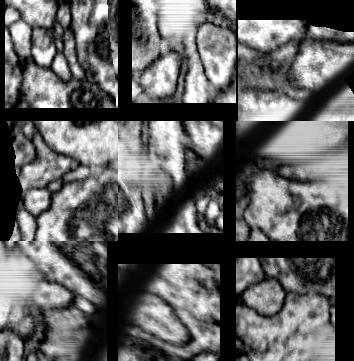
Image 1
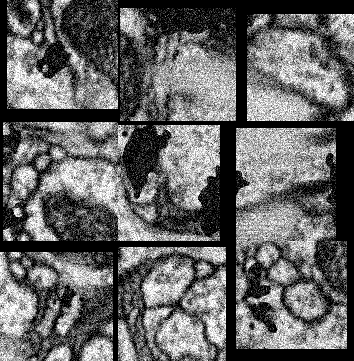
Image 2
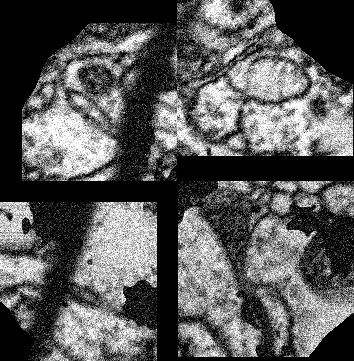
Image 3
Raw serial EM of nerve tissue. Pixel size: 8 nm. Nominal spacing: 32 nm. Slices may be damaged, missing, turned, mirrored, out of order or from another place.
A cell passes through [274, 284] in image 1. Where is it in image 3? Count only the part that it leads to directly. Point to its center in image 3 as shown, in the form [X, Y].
[350, 200]

